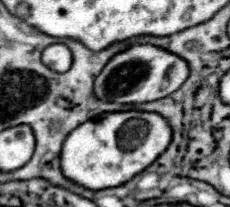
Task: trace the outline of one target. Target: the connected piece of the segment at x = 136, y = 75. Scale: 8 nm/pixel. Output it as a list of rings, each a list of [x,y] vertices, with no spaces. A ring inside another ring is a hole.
[[[132,46],[126,52],[116,54],[104,70],[94,80],[94,94],[104,102],[116,104],[144,104],[152,100],[160,100],[172,92],[176,92],[184,80],[188,78],[188,64],[172,52],[164,52],[156,46]]]

